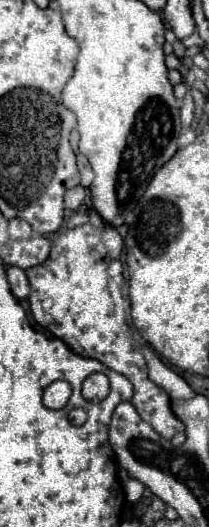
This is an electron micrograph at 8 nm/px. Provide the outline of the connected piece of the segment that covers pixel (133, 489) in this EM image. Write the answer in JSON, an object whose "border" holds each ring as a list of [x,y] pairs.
{"border":[[[129,479],[125,483],[125,491],[127,491],[127,499],[129,501],[137,501],[143,495],[143,485],[137,479]]]}

